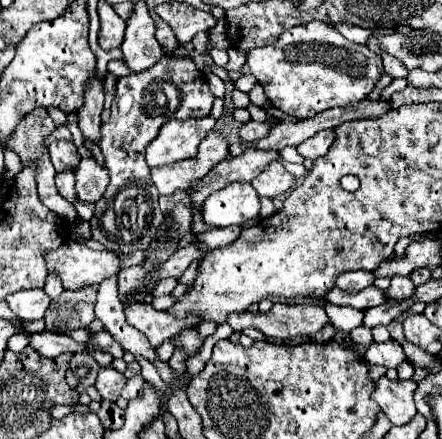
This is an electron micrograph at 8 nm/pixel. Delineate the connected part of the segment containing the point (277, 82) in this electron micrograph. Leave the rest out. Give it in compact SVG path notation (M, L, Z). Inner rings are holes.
M322 21L296 25L284 31L274 45L250 49L248 67L264 87L266 99L278 111L296 119L314 117L320 111L366 99L384 73L378 53L348 41L336 27Z

